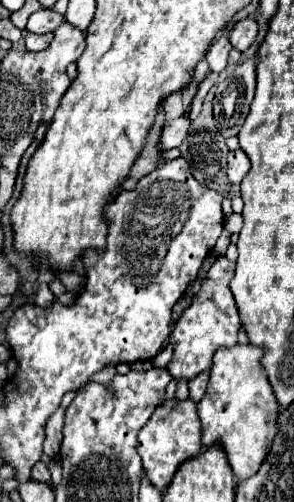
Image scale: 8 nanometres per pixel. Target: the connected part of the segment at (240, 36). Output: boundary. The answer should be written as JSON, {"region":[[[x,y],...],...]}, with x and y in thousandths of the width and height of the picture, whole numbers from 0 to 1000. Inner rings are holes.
{"region":[[[827,36],[779,60],[779,84],[793,88],[793,96],[833,104],[867,84],[874,64],[881,64],[874,44],[861,36]]]}

